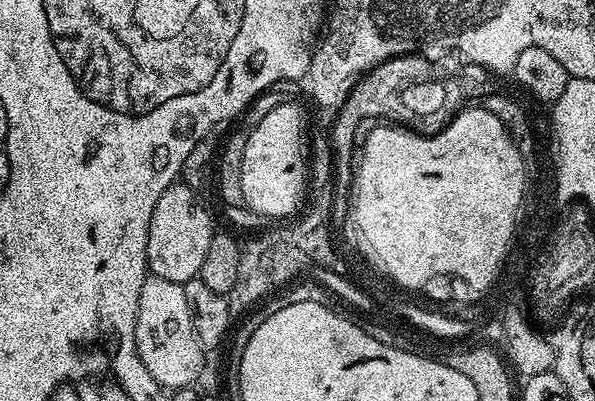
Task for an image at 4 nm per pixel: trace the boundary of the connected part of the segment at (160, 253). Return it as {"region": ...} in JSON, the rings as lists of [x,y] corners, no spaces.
{"region":[[[183,181],[171,183],[166,193],[158,197],[158,205],[154,205],[154,217],[150,217],[150,233],[146,245],[151,274],[165,281],[183,284],[199,276],[214,234],[212,215],[199,201],[198,195]]]}

